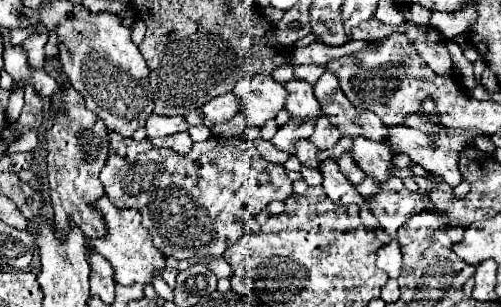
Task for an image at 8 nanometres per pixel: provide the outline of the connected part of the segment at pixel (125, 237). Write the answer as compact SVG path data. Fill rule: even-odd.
M106 197L98 199L96 207L104 213L108 235L104 239L92 239L92 241L88 241L88 247L92 251L96 249L104 259L110 261L110 265L114 267L116 283L120 283L120 285L136 285L136 283L138 285L150 285L154 273L166 269L166 257L154 247L148 229L142 227L142 219L140 219L138 211L134 211L134 209L118 211L110 203L110 199L106 199Z

